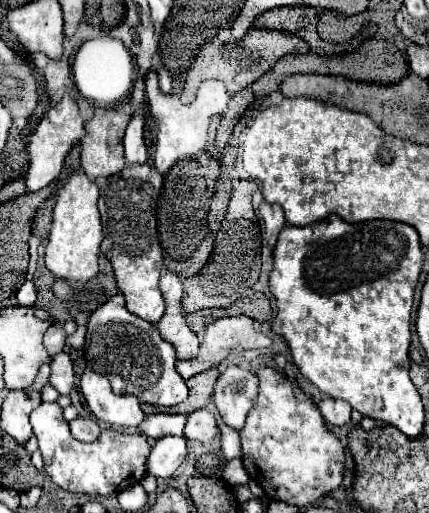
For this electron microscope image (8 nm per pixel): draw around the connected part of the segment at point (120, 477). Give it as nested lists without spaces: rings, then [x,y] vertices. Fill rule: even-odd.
[[[43,402],[39,408],[35,408],[31,412],[31,426],[43,454],[45,472],[63,490],[91,496],[109,496],[141,482],[141,478],[145,476],[145,460],[151,448],[143,434],[103,430],[97,442],[83,444],[71,436],[69,424],[63,418],[63,410],[57,402]]]

